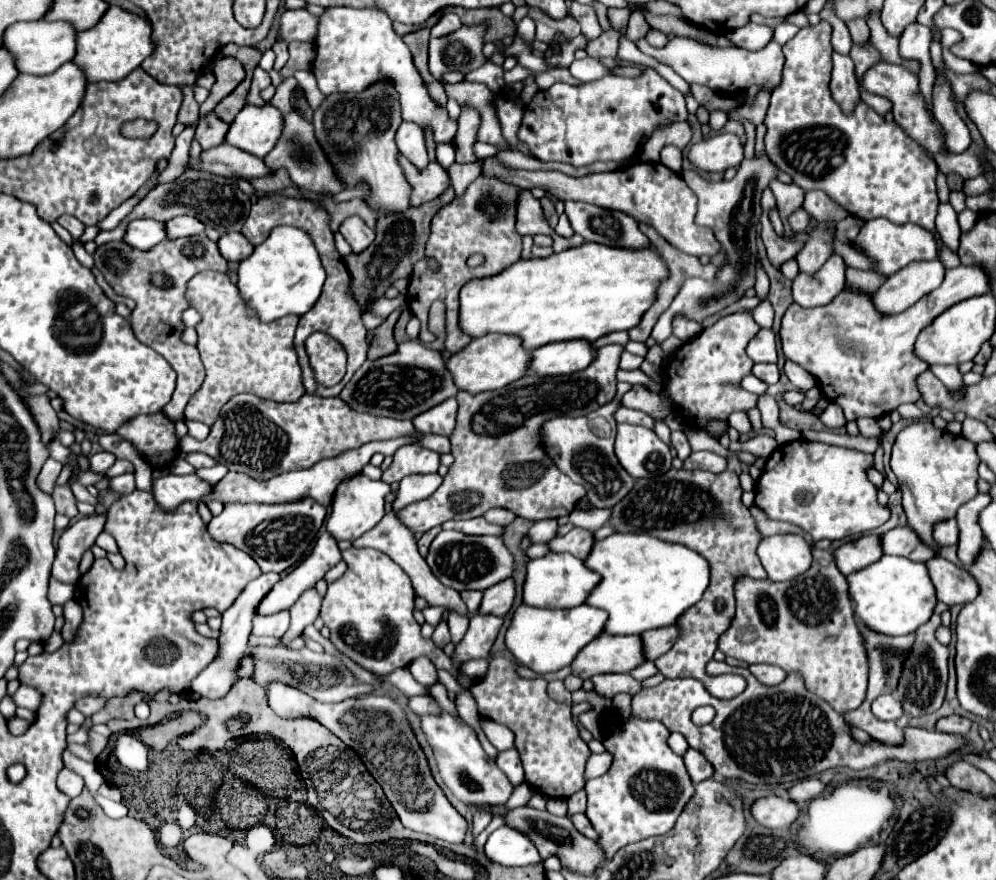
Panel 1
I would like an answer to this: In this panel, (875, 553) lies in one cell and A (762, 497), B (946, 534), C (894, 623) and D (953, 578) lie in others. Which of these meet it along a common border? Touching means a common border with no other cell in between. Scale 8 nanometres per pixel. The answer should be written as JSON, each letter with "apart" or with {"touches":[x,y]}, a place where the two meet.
{"A":{"touches":[860,534]},"B":"apart","C":{"touches":[864,567]},"D":"apart"}

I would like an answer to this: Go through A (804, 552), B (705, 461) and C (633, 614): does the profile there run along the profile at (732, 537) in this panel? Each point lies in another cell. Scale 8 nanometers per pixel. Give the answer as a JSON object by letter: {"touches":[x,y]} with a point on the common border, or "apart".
{"A":{"touches":[760,559]},"B":{"touches":[704,470]},"C":{"touches":[684,545]}}

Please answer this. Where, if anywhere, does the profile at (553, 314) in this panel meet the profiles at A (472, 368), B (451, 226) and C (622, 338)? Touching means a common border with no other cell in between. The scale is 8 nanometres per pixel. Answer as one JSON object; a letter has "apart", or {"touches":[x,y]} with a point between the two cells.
{"A":{"touches":[507,334]},"B":{"touches":[467,283]},"C":{"touches":[610,332]}}

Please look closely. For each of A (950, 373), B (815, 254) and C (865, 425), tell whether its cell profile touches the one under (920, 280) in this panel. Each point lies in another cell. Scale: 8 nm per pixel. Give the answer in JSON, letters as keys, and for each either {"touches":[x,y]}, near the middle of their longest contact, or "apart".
{"A":"apart","B":"apart","C":"apart"}

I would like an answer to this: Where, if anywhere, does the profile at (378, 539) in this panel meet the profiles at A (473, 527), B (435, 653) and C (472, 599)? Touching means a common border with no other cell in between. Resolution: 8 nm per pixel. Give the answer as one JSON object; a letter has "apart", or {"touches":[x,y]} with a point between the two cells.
{"A":"apart","B":{"touches":[393,560]},"C":{"touches":[464,602]}}

